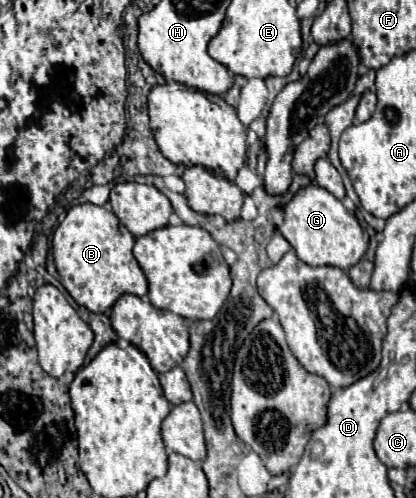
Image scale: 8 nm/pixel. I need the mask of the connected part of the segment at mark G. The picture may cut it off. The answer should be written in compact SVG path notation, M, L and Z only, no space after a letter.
M316 184L302 188L284 206L284 222L278 230L292 244L298 258L310 266L334 266L350 270L368 250L368 234L362 230L358 218L350 214L336 196Z

